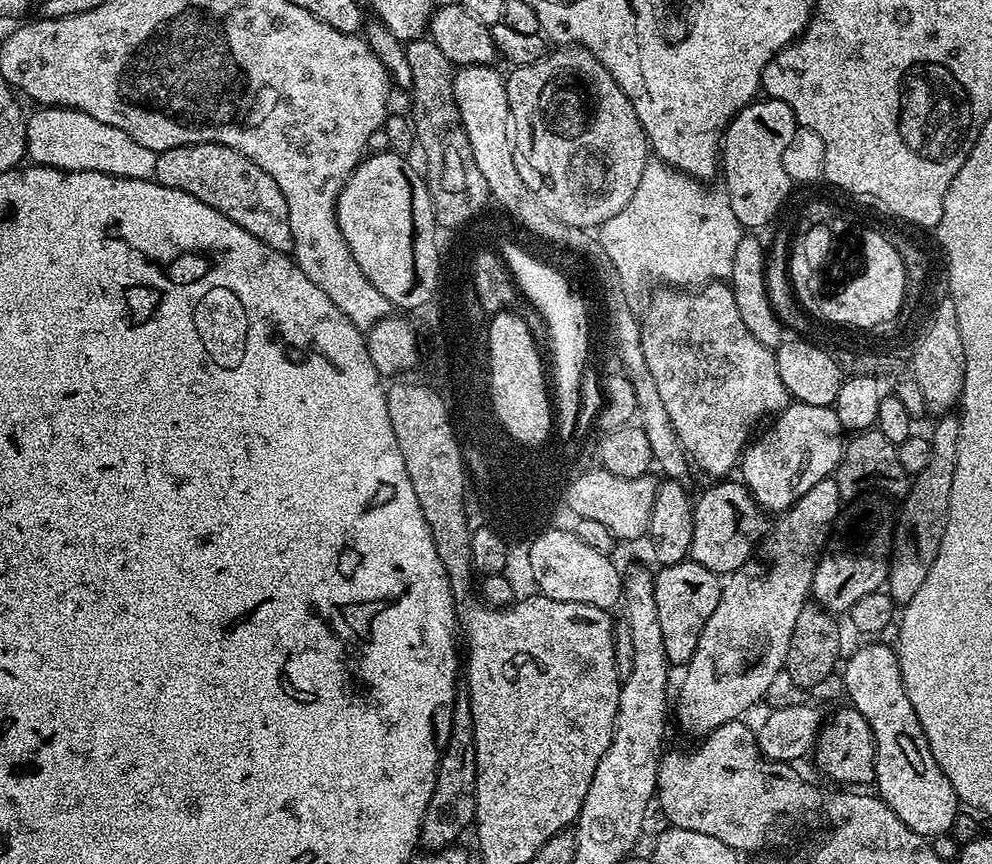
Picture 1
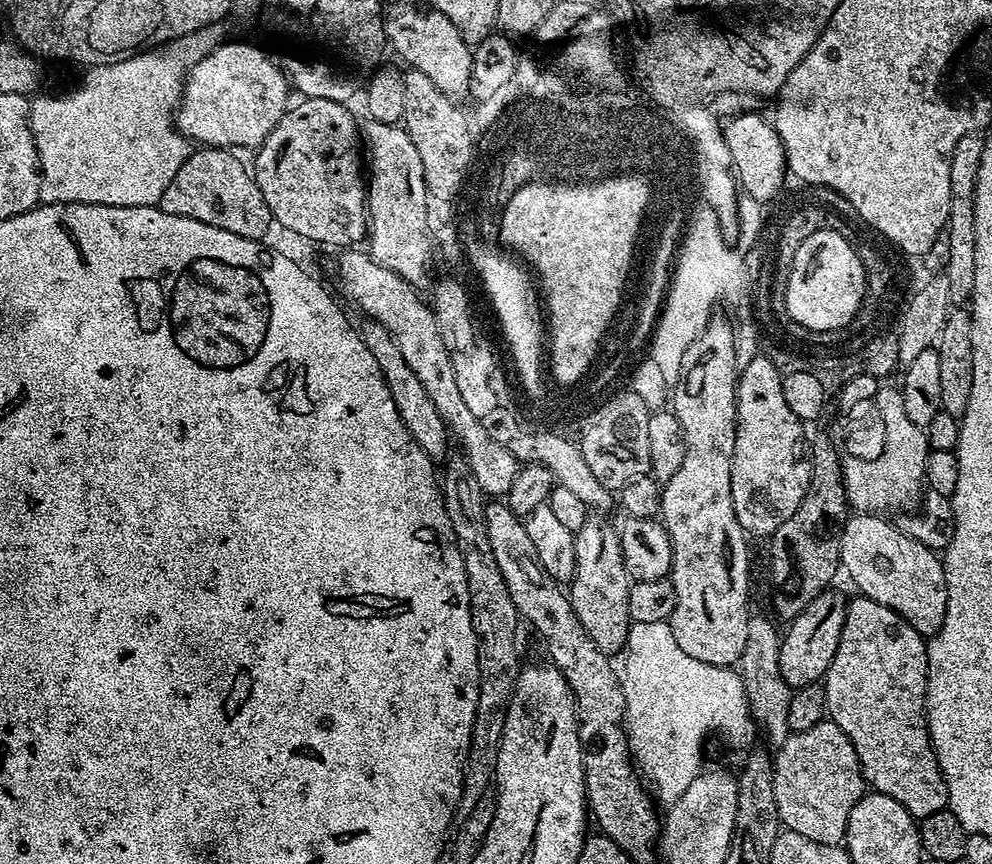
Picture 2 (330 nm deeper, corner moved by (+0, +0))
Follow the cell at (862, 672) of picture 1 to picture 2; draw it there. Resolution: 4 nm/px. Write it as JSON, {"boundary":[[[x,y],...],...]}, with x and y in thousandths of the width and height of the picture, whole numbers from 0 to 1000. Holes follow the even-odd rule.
{"boundary":[[[866,688],[860,689],[860,691],[860,694],[858,691],[854,696],[851,705],[851,723],[845,743],[845,752],[841,757],[841,766],[837,766],[835,779],[831,781],[829,788],[834,828],[849,844],[853,854],[857,854],[857,859],[867,878],[867,889],[871,894],[874,911],[878,916],[893,919],[897,924],[901,924],[901,928],[909,928],[909,933],[913,933],[916,942],[924,947],[953,939],[956,934],[956,911],[944,881],[944,869],[940,867],[940,855],[935,852],[935,826],[931,818],[933,794],[935,793],[935,747],[932,737],[927,736],[925,729],[921,729],[921,725],[914,722],[901,706]]]}

